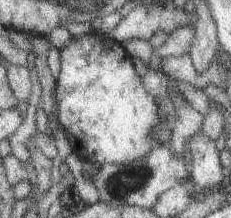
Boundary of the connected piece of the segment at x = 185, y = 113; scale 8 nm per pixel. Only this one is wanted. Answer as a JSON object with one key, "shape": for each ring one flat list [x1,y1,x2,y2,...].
{"shape":[[172,94,174,106,176,106,176,122,172,126,172,134,170,134,170,150,176,156,182,156,182,146,184,142,188,142,202,126,204,116,200,116,190,104,186,104,184,98,180,98,178,94]]}

